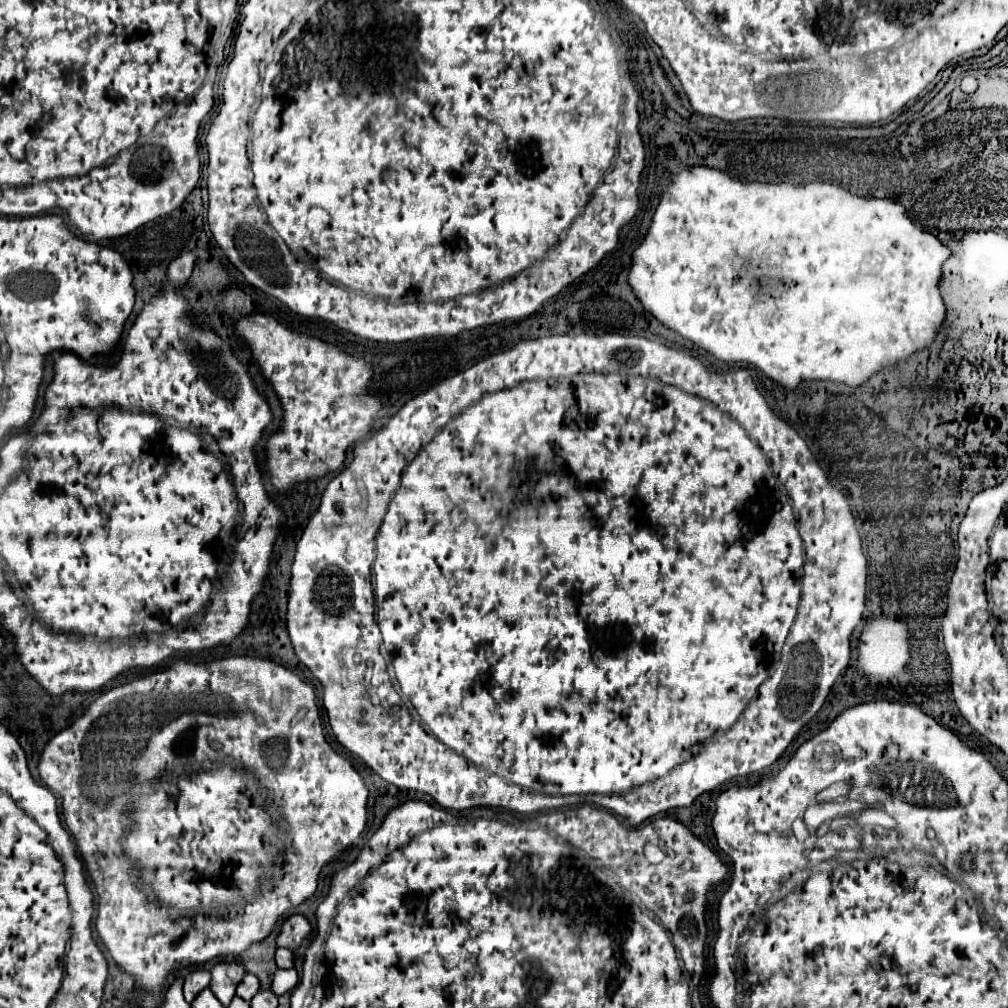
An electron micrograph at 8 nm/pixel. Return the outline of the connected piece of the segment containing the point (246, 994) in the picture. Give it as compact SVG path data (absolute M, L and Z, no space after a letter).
M245 974L245 978L241 980L241 984L239 984L239 988L237 988L237 994L239 994L243 1000L251 1000L257 992L259 992L259 980L257 980L257 976Z

